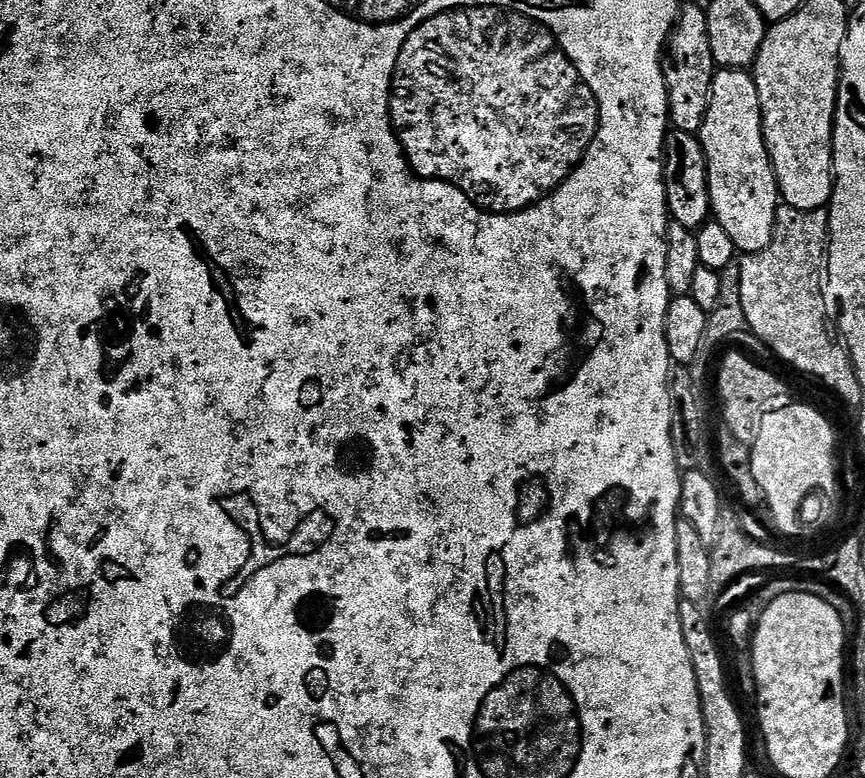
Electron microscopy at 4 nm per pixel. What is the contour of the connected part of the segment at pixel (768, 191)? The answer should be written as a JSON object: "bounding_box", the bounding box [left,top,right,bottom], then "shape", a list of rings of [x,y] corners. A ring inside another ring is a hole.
{"bounding_box":[698,68,782,253],"shape":[[[720,68],[717,71],[706,122],[702,122],[698,135],[708,159],[708,185],[715,223],[721,224],[726,234],[734,238],[737,253],[766,250],[776,232],[776,212],[782,207],[782,197],[776,168],[772,165],[772,153],[764,140],[764,111],[760,105],[756,77],[751,71],[743,68]]]}

